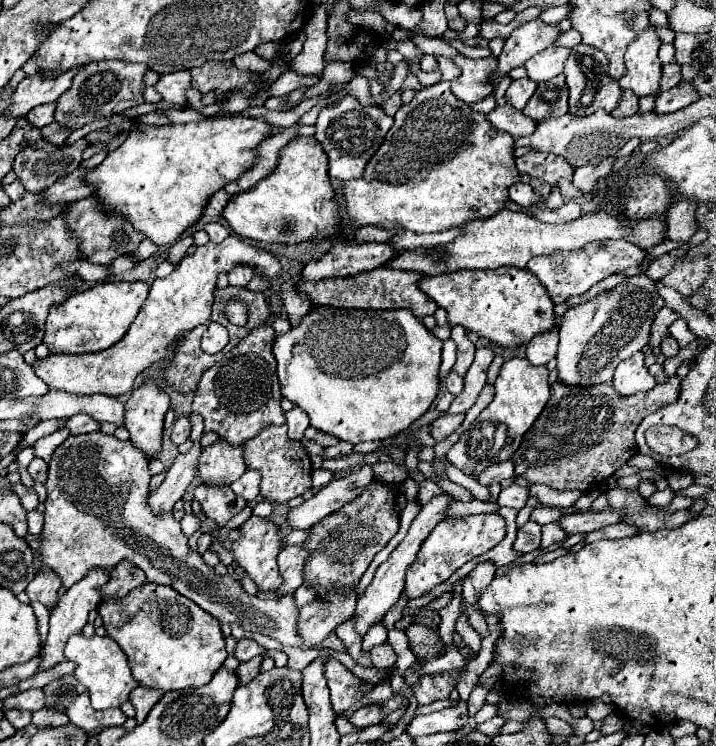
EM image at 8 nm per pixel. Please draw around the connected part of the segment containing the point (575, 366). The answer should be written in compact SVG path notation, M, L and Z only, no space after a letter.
M635 275L611 289L611 293L601 293L569 309L559 325L559 381L567 385L597 385L611 381L617 365L647 345L651 323L663 305L655 283L645 275Z

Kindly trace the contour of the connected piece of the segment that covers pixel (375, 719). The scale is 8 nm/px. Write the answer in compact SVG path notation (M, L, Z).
M369 705L369 707L363 707L359 709L349 721L355 725L355 727L369 727L369 725L377 725L385 719L385 715L381 713L381 705Z

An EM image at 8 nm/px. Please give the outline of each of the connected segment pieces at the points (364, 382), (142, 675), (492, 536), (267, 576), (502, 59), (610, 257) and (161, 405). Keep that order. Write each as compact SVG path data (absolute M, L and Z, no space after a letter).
M317 307L273 345L281 393L301 407L319 431L349 443L393 437L419 419L439 393L441 339L437 339L409 309L359 311Z
M143 583L121 601L99 605L103 627L129 659L133 679L163 691L203 687L227 659L221 623L167 585Z
M481 513L441 521L423 541L421 551L417 553L417 561L409 567L403 595L409 599L417 599L429 593L435 585L445 583L461 565L495 547L503 537L505 537L505 519L499 513Z
M251 515L239 527L239 531L241 531L241 537L231 545L235 563L245 569L245 573L255 581L259 591L275 591L277 587L281 587L281 575L277 569L277 555L283 549L283 539L279 535L277 525L269 519L261 519L261 517Z
M541 19L519 25L509 35L509 39L505 39L503 53L499 55L499 67L493 75L493 85L499 83L501 75L509 75L511 69L525 65L525 61L531 59L535 53L551 47L559 35L561 31L557 25L547 25Z
M609 241L603 247L589 245L577 253L575 251L557 251L551 255L533 257L527 263L527 269L531 269L537 275L537 279L541 281L541 285L545 287L545 291L549 293L553 303L563 303L567 297L583 295L585 291L591 289L591 285L595 285L597 281L601 281L613 273L619 273L627 267L639 267L643 257L645 257L645 251L635 247L629 241Z
M145 381L125 403L125 429L129 431L129 441L145 455L155 457L161 451L161 437L163 437L163 421L169 409L169 395L157 387L155 381Z

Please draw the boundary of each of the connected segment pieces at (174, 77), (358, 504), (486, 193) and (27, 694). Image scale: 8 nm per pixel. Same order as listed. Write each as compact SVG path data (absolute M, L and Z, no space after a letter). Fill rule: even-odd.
M177 71L177 73L169 73L169 75L161 75L159 83L155 85L157 93L169 101L169 103L177 103L181 107L185 107L187 97L185 91L191 87L191 73L189 71Z
M373 481L367 491L355 501L321 519L313 527L309 539L303 543L303 547L311 551L311 557L305 565L305 581L317 587L319 593L331 587L355 587L367 571L375 553L381 551L399 529L395 497L397 491L391 485Z
M449 81L421 89L409 105L403 105L395 113L395 125L367 163L365 175L343 183L347 213L355 221L355 227L383 225L387 229L401 227L413 233L447 231L475 219L487 219L495 211L505 209L509 187L521 179L515 167L513 143L515 141L505 131L493 127L485 115L461 103L461 99L451 93Z
M29 689L23 691L15 697L7 697L3 701L5 709L27 709L27 711L37 711L45 707L45 693L43 689Z

